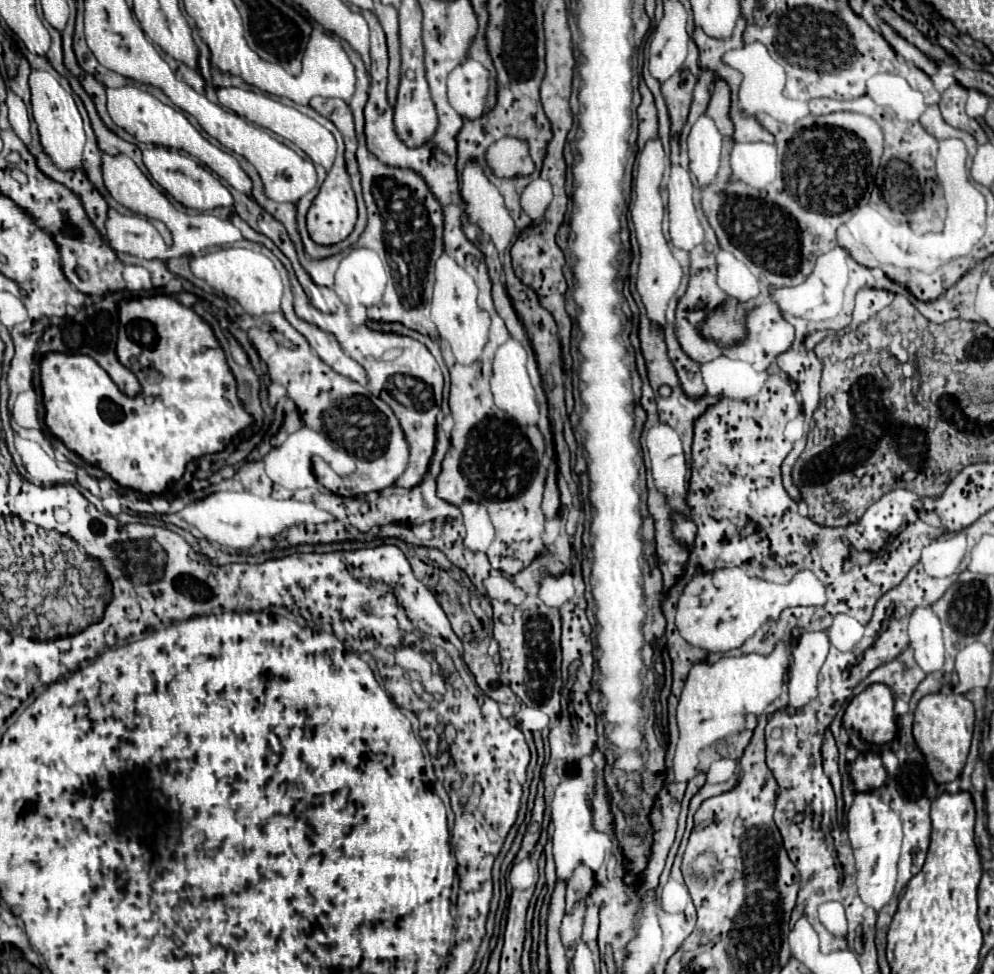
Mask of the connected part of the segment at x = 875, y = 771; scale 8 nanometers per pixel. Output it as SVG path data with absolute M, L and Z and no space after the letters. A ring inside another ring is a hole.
M874 751L860 753L850 767L850 777L852 777L858 793L868 793L868 791L880 789L886 781L886 775L888 773L882 765L882 759Z

